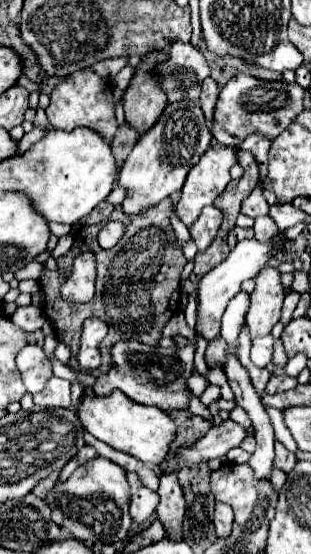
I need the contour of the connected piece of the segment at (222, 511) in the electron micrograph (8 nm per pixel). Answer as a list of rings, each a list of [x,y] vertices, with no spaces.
[[[217,502],[215,504],[215,512],[213,512],[213,524],[215,524],[217,536],[229,536],[231,524],[233,524],[233,510],[231,510],[231,506],[225,506],[225,504]]]

